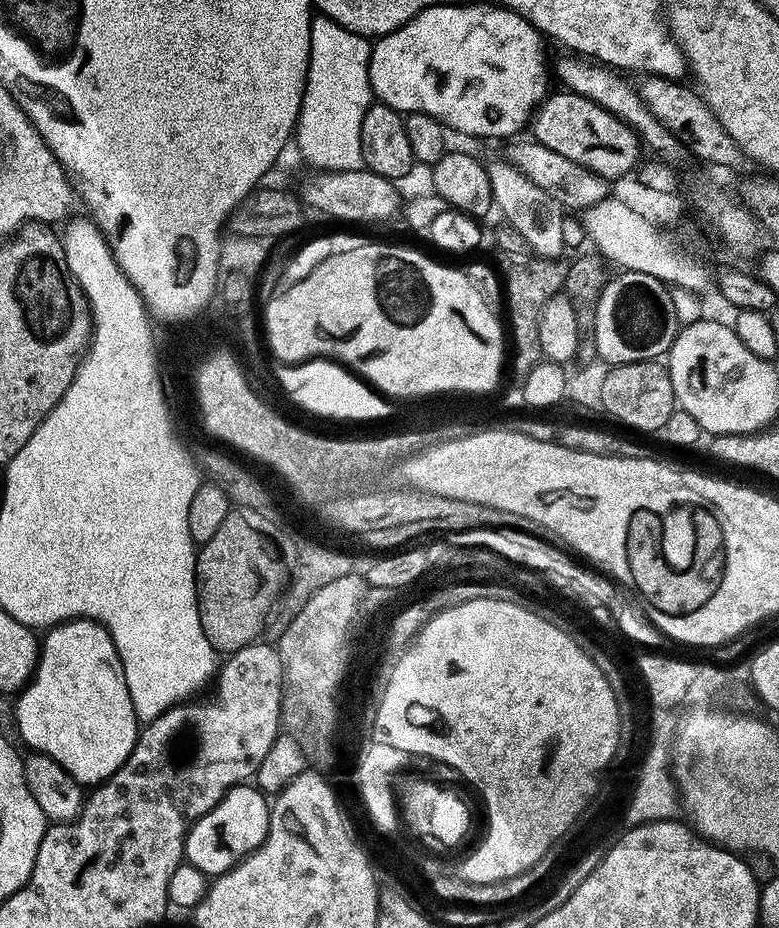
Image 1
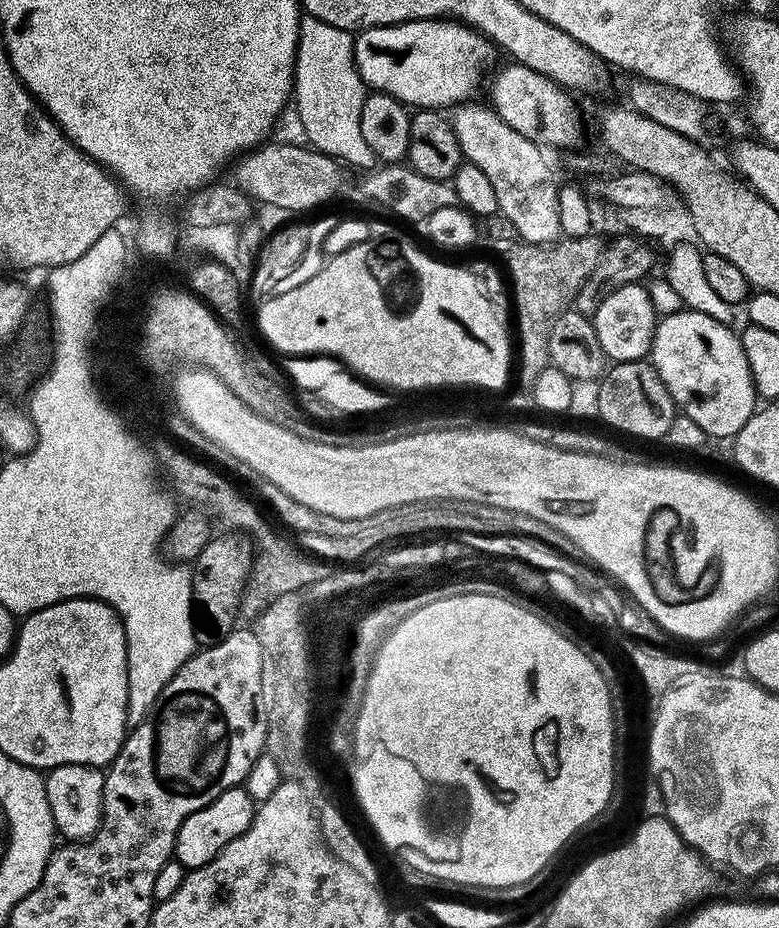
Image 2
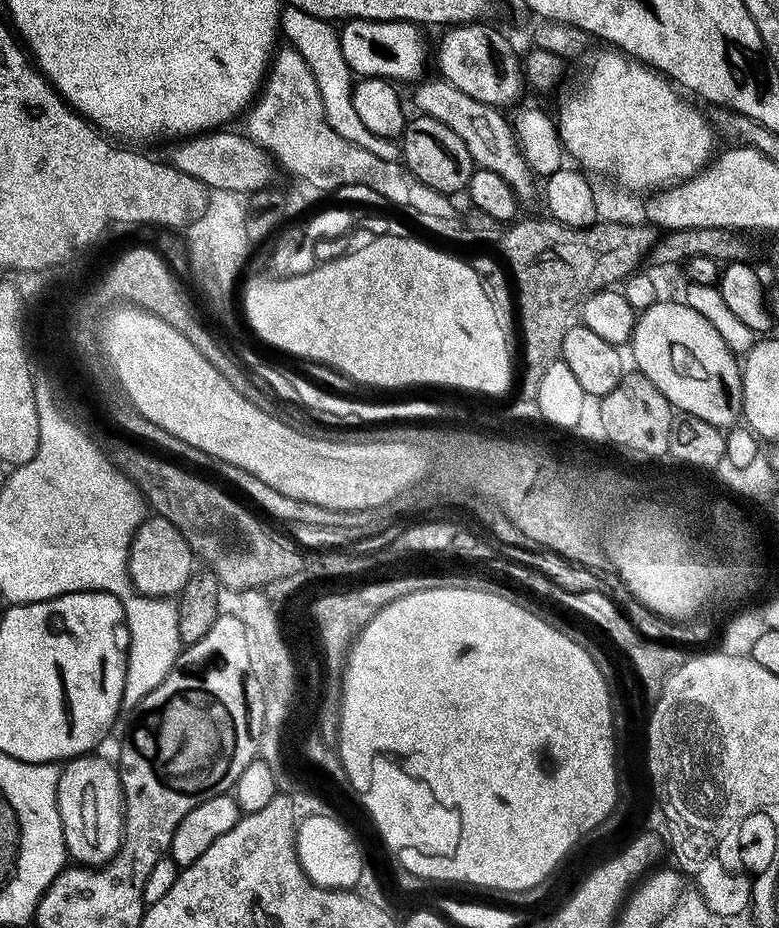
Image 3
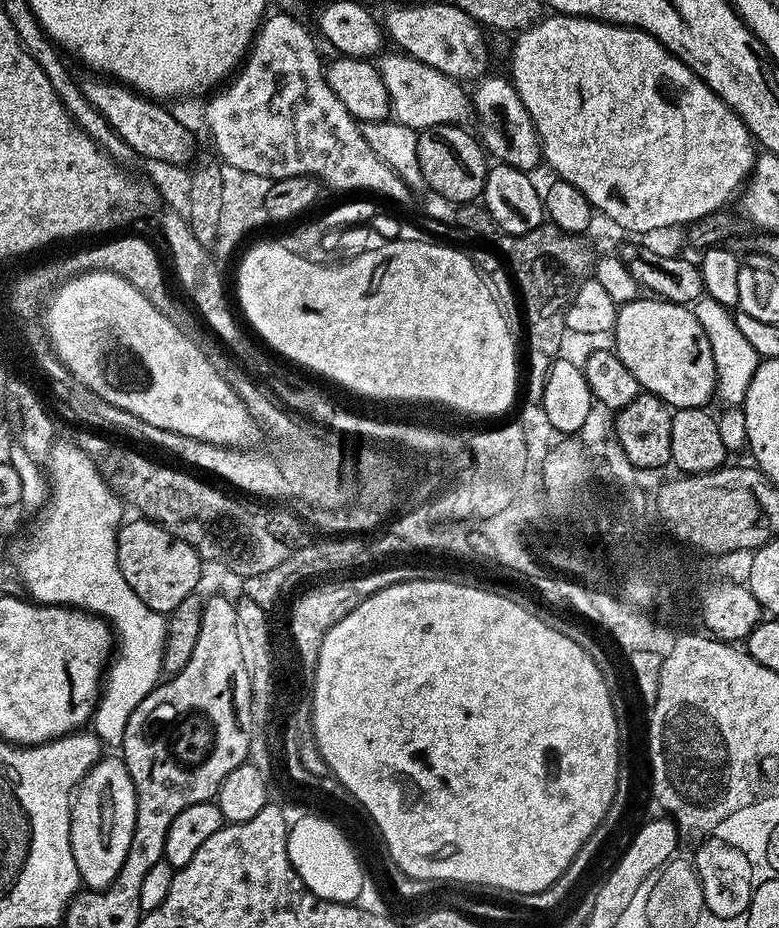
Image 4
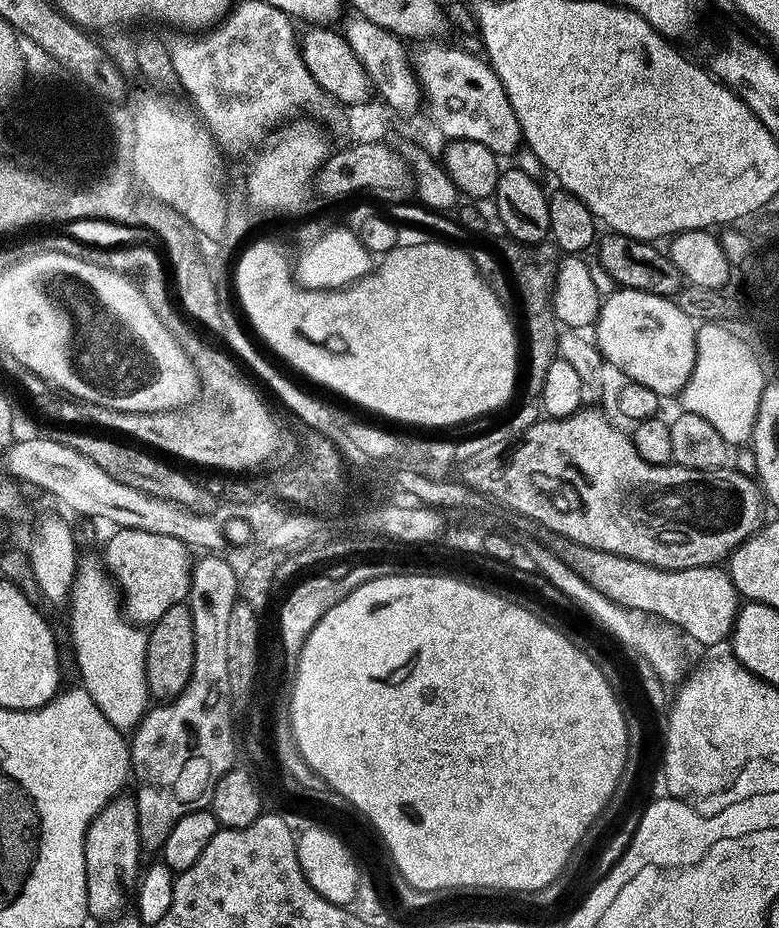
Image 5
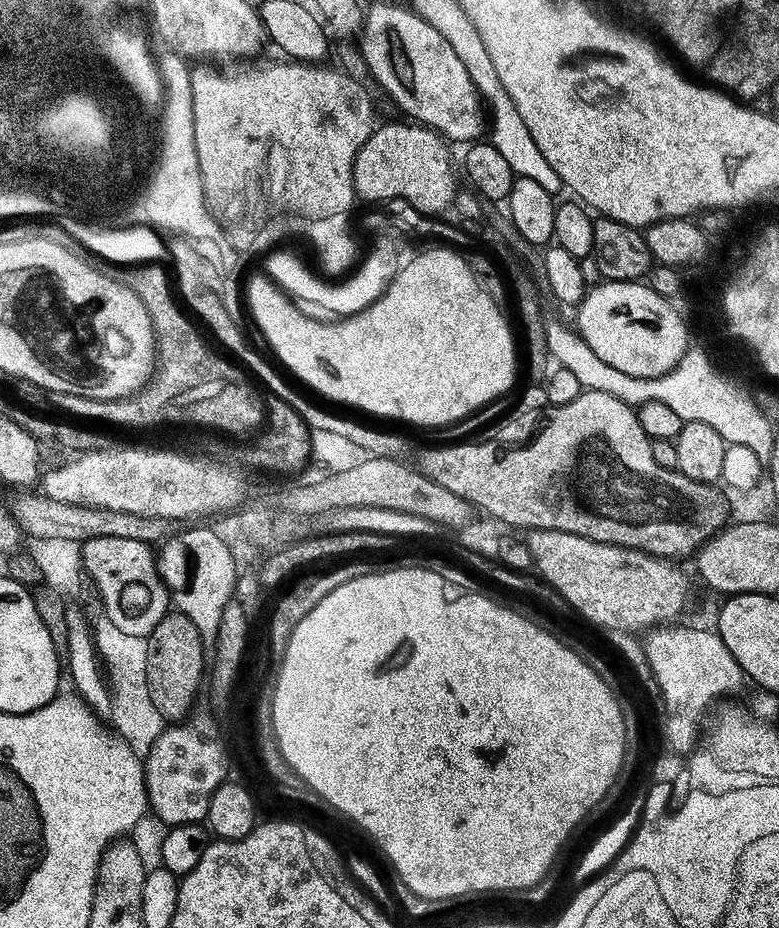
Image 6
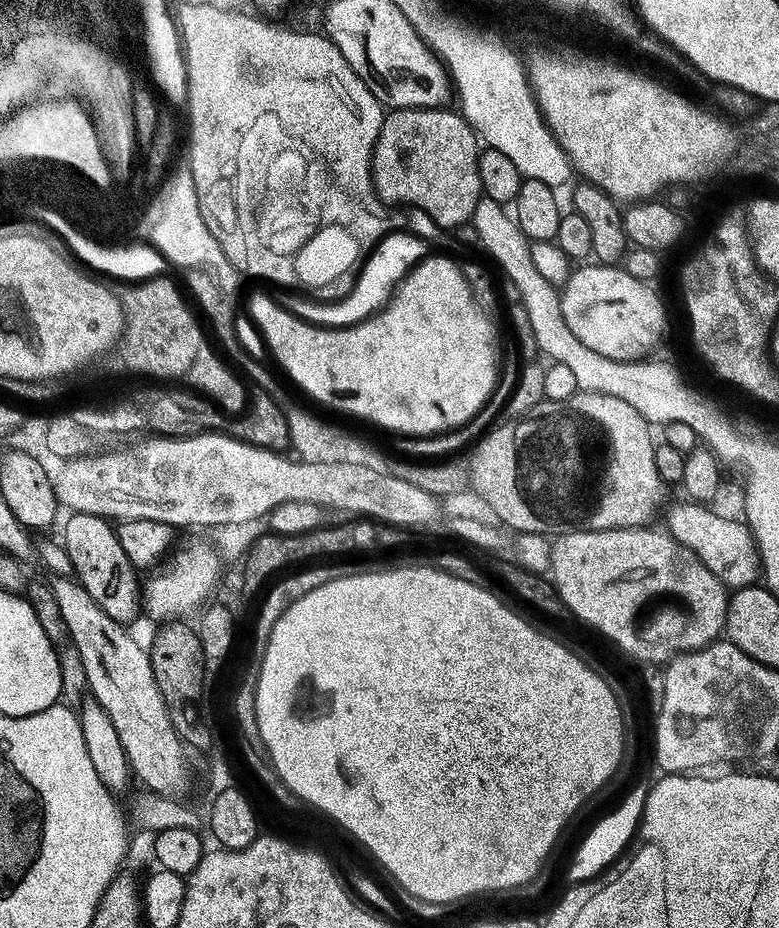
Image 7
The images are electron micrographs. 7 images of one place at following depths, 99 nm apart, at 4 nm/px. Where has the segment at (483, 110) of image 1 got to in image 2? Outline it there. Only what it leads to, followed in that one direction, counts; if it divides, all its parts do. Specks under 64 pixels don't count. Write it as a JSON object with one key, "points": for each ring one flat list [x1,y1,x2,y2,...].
{"points":[[451,18,408,20,404,24,365,28,355,37,356,68,365,85,377,92,390,94,395,100,400,100,405,106,416,110,448,110,471,101,475,97,472,95,479,90,480,83,481,88,485,83,484,71,492,64,492,52,494,53,494,45,491,40]]}

